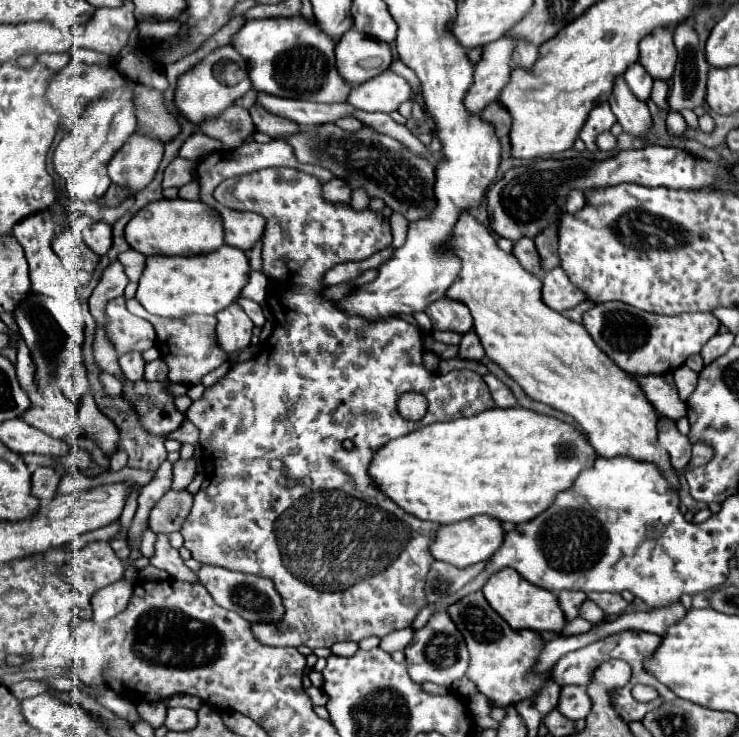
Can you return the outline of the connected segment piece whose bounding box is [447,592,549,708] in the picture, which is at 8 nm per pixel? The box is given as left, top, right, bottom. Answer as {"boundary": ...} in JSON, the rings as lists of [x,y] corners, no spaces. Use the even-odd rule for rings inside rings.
{"boundary":[[[473,592],[447,608],[453,622],[461,630],[471,654],[467,678],[479,692],[489,696],[495,706],[513,706],[523,698],[533,696],[549,678],[547,674],[531,674],[533,664],[543,648],[543,642],[535,630],[513,630],[483,598],[481,592]]]}

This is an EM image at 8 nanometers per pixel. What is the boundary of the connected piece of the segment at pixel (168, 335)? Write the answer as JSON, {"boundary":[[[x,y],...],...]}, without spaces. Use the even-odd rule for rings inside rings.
{"boundary":[[[133,298],[127,300],[127,310],[139,318],[145,318],[153,324],[157,334],[157,346],[161,348],[161,356],[169,366],[169,382],[179,382],[185,386],[201,384],[201,378],[215,370],[219,364],[227,360],[225,352],[217,346],[215,338],[215,316],[189,316],[189,318],[161,318],[147,314],[147,310]]]}

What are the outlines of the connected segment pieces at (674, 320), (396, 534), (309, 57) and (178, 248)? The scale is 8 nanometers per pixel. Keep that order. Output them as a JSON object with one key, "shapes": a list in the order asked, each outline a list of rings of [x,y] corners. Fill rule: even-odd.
{"shapes":[[[[605,302],[587,310],[581,324],[591,334],[595,344],[629,374],[665,374],[673,372],[683,362],[699,354],[711,336],[719,330],[719,320],[713,314],[677,314],[659,316],[641,312],[623,302]]],[[[265,168],[265,170],[257,170],[253,174],[245,174],[245,176],[237,176],[237,178],[227,178],[225,182],[221,182],[215,188],[215,200],[221,202],[227,208],[233,210],[249,210],[249,212],[257,212],[261,216],[265,216],[267,220],[267,228],[265,228],[265,236],[263,236],[263,274],[275,284],[273,290],[273,316],[275,316],[275,328],[273,334],[261,344],[259,352],[243,364],[235,364],[227,376],[217,382],[215,386],[207,388],[203,398],[195,400],[187,412],[187,418],[201,430],[201,446],[203,446],[203,464],[207,468],[205,476],[211,480],[209,488],[199,490],[193,498],[193,508],[191,514],[187,516],[187,520],[183,522],[181,534],[185,538],[185,548],[191,552],[191,556],[197,562],[203,564],[215,564],[215,566],[223,566],[223,568],[233,568],[233,570],[241,570],[241,572],[249,572],[249,574],[257,574],[257,576],[267,576],[273,580],[275,590],[279,592],[283,606],[285,606],[285,614],[283,614],[283,622],[279,622],[277,626],[269,626],[269,624],[251,624],[251,630],[255,634],[255,638],[261,644],[269,644],[269,646],[307,646],[311,650],[315,648],[331,648],[335,642],[359,642],[363,638],[369,636],[377,636],[383,638],[393,630],[401,630],[407,628],[411,624],[411,620],[415,618],[415,614],[427,604],[425,600],[425,576],[429,572],[429,566],[433,562],[433,556],[429,554],[429,544],[435,538],[435,532],[439,528],[439,524],[435,522],[427,522],[427,520],[419,520],[411,514],[407,514],[405,510],[401,510],[399,506],[395,506],[387,496],[383,496],[373,482],[369,480],[367,474],[367,466],[369,460],[373,456],[373,452],[377,448],[381,448],[383,444],[387,444],[393,438],[405,436],[409,434],[409,430],[417,430],[421,426],[433,424],[433,422],[449,422],[449,420],[457,420],[463,416],[475,416],[483,410],[493,408],[493,398],[489,394],[487,384],[483,382],[483,378],[477,372],[471,370],[457,370],[451,374],[439,374],[439,372],[429,372],[425,370],[421,356],[423,356],[423,342],[421,342],[421,332],[417,326],[401,320],[401,318],[387,318],[387,320],[379,320],[375,324],[367,324],[361,318],[355,316],[347,316],[343,314],[331,300],[325,300],[321,296],[321,276],[325,274],[325,270],[333,268],[335,264],[341,262],[351,262],[351,260],[365,260],[371,254],[387,248],[391,244],[391,228],[389,222],[381,216],[371,212],[369,208],[355,212],[349,208],[349,204],[331,204],[325,202],[321,198],[321,182],[315,176],[297,172],[293,168]],[[291,266],[297,266],[299,270],[299,280],[295,278],[295,272],[291,270]],[[299,282],[299,296],[295,296],[295,292],[291,290],[295,284]],[[403,392],[419,392],[429,400],[429,410],[425,414],[423,420],[419,422],[411,422],[401,418],[401,414],[397,412],[397,398]],[[343,440],[353,440],[355,448],[353,450],[345,450],[343,448]]],[[[301,14],[249,20],[233,36],[231,44],[245,58],[251,84],[257,92],[321,104],[345,102],[351,92],[351,86],[337,74],[337,68],[333,66],[335,42],[327,34],[321,34],[315,20],[307,20]]],[[[163,198],[163,200],[151,202],[145,208],[141,208],[125,226],[125,240],[133,250],[145,256],[151,256],[151,254],[181,254],[181,256],[207,254],[225,244],[221,216],[199,200],[189,202],[181,198],[175,198],[175,200]]]]}

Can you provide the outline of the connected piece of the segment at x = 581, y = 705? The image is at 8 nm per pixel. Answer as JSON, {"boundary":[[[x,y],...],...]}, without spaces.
{"boundary":[[[565,686],[565,688],[561,688],[557,710],[569,720],[585,718],[591,710],[591,700],[587,696],[585,686]]]}

